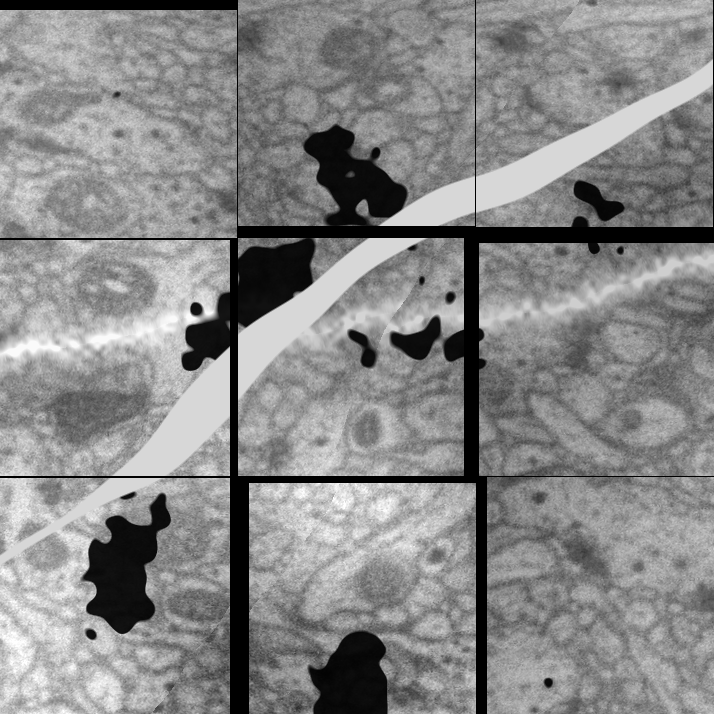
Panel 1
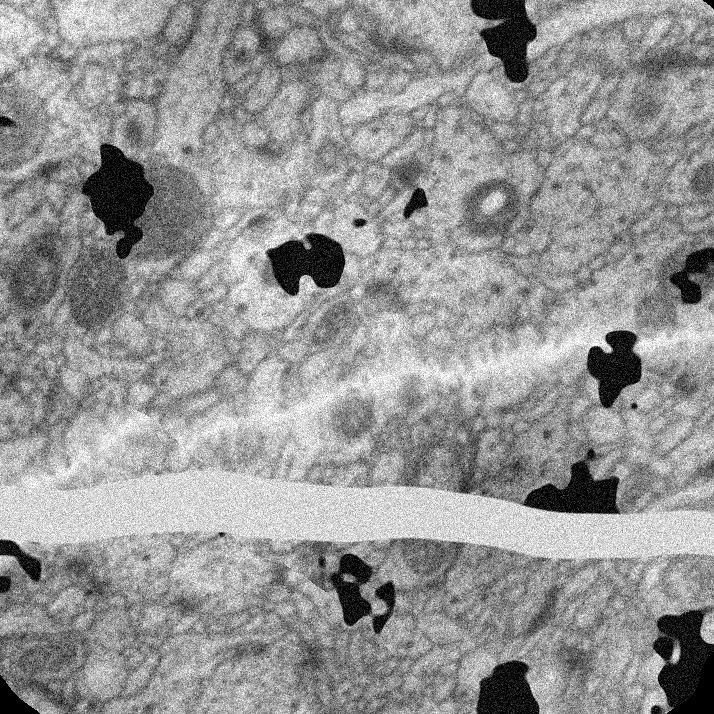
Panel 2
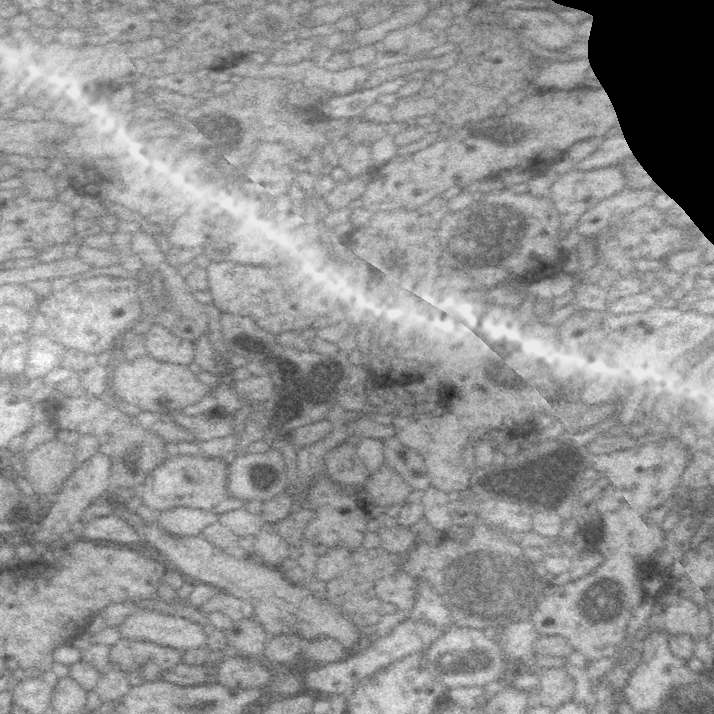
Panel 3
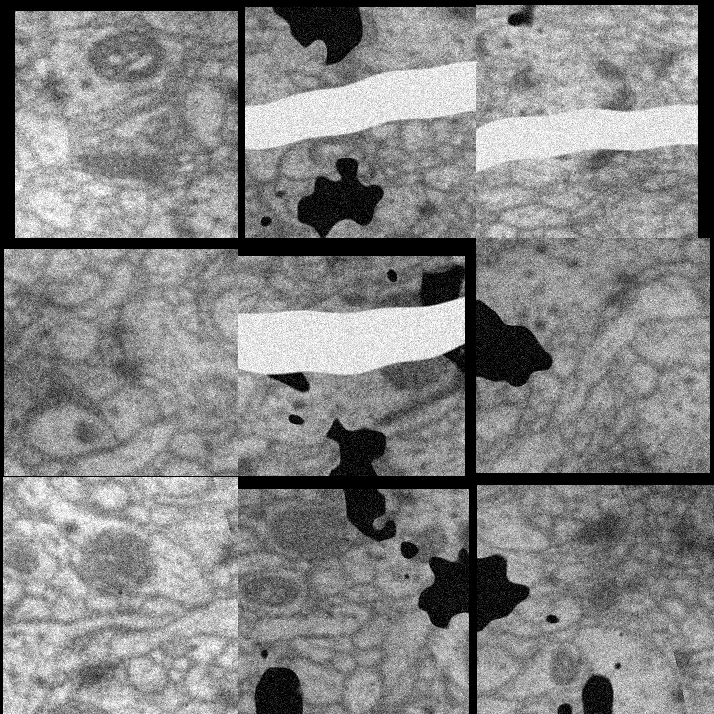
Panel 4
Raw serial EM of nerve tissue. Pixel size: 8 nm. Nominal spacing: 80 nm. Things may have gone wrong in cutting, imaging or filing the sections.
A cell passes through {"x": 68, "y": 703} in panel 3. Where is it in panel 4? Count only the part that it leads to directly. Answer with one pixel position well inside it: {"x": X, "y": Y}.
{"x": 600, "y": 401}

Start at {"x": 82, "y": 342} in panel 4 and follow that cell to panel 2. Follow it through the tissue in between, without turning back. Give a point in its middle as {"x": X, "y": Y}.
{"x": 69, "y": 601}

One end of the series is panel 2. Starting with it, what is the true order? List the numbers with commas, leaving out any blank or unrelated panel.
2, 4, 1, 3

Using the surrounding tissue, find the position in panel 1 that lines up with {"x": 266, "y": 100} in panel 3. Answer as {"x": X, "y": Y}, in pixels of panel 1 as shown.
{"x": 293, "y": 24}

